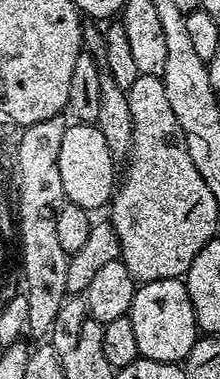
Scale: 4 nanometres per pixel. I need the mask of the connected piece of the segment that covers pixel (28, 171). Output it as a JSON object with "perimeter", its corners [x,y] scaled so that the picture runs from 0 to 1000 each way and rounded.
{"perimeter":[[[268,306],[182,317],[164,327],[114,335],[100,364],[100,443],[105,467],[91,493],[91,517],[77,536],[77,604],[73,617],[100,625],[100,723],[118,731],[109,773],[127,792],[127,844],[118,871],[155,879],[173,897],[232,879],[255,855],[255,834],[273,834],[273,813],[309,778],[309,697],[318,683],[273,646],[255,623],[255,567],[300,536],[291,483],[273,475],[273,369],[291,369],[291,348],[309,330],[295,309]]]}

